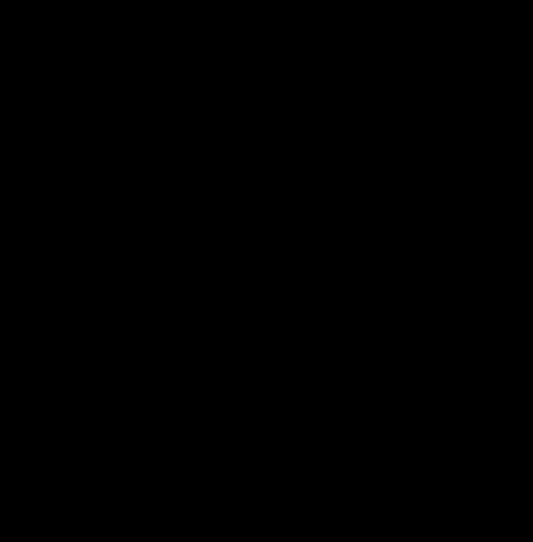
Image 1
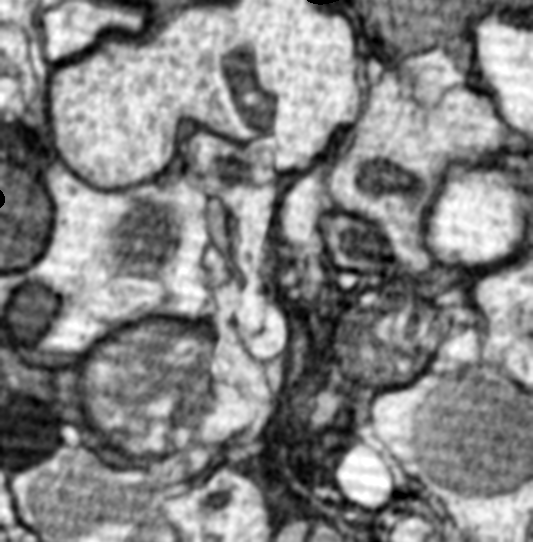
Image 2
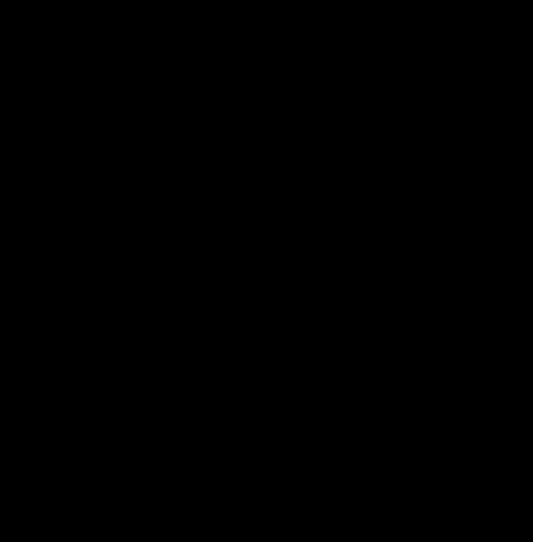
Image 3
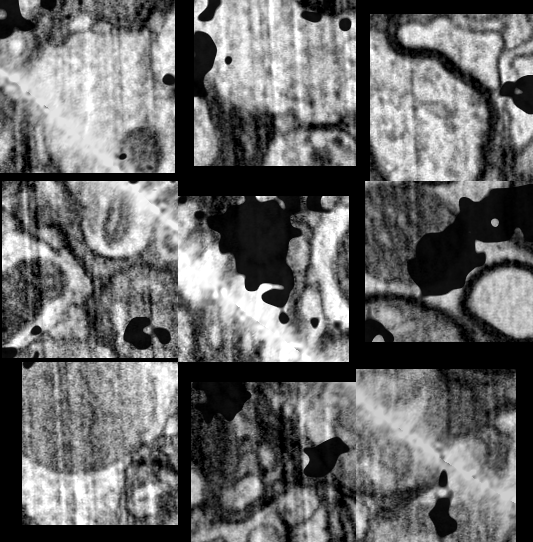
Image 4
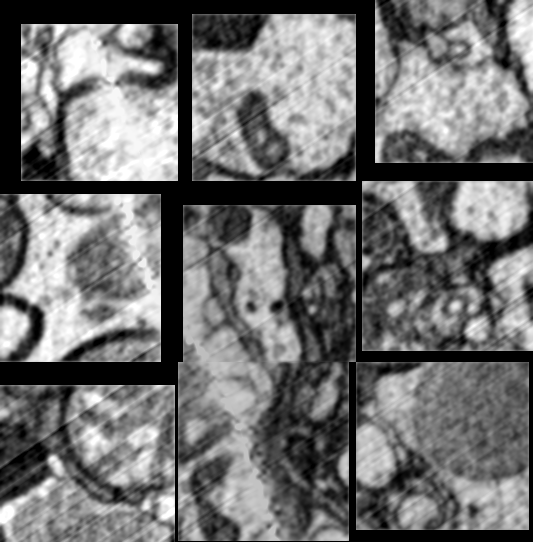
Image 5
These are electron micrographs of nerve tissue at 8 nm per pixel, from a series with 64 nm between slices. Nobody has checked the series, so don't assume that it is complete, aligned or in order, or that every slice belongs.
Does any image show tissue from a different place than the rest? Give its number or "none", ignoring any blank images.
none

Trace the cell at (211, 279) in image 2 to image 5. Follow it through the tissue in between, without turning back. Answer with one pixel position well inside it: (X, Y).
(214, 311)

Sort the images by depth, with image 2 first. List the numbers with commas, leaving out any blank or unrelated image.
2, 5, 4

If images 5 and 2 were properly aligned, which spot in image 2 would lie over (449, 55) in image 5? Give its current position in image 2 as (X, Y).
(421, 80)

